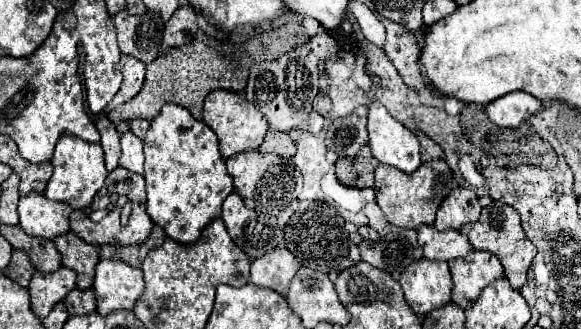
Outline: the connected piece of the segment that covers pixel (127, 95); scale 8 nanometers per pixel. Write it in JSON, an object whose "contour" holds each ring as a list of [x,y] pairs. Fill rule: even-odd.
{"contour":[[[123,54],[121,56],[121,72],[123,72],[123,84],[121,84],[119,92],[115,94],[115,98],[107,104],[105,114],[109,114],[119,104],[123,104],[123,102],[131,100],[133,96],[137,96],[139,90],[143,88],[143,82],[145,82],[145,64],[143,62]]]}

